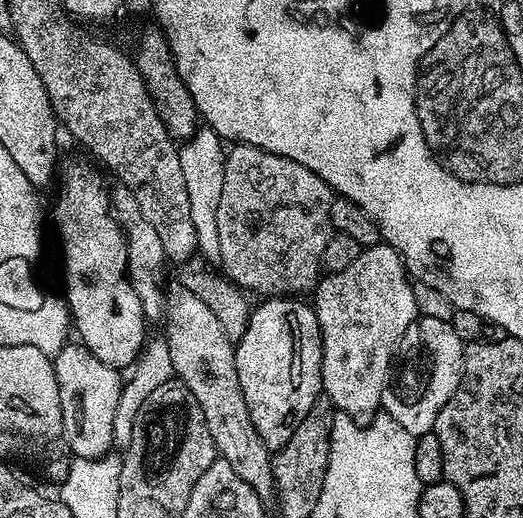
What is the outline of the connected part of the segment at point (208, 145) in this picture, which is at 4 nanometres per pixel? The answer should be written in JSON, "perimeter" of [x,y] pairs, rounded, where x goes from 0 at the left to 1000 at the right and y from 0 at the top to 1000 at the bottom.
{"perimeter":[[[386,243],[342,284],[348,340],[354,342],[356,375],[361,380],[363,417],[371,431],[380,492],[409,517],[421,514],[423,479],[419,477],[415,409],[419,380],[424,375],[424,340],[432,290],[426,268],[405,249]]]}

